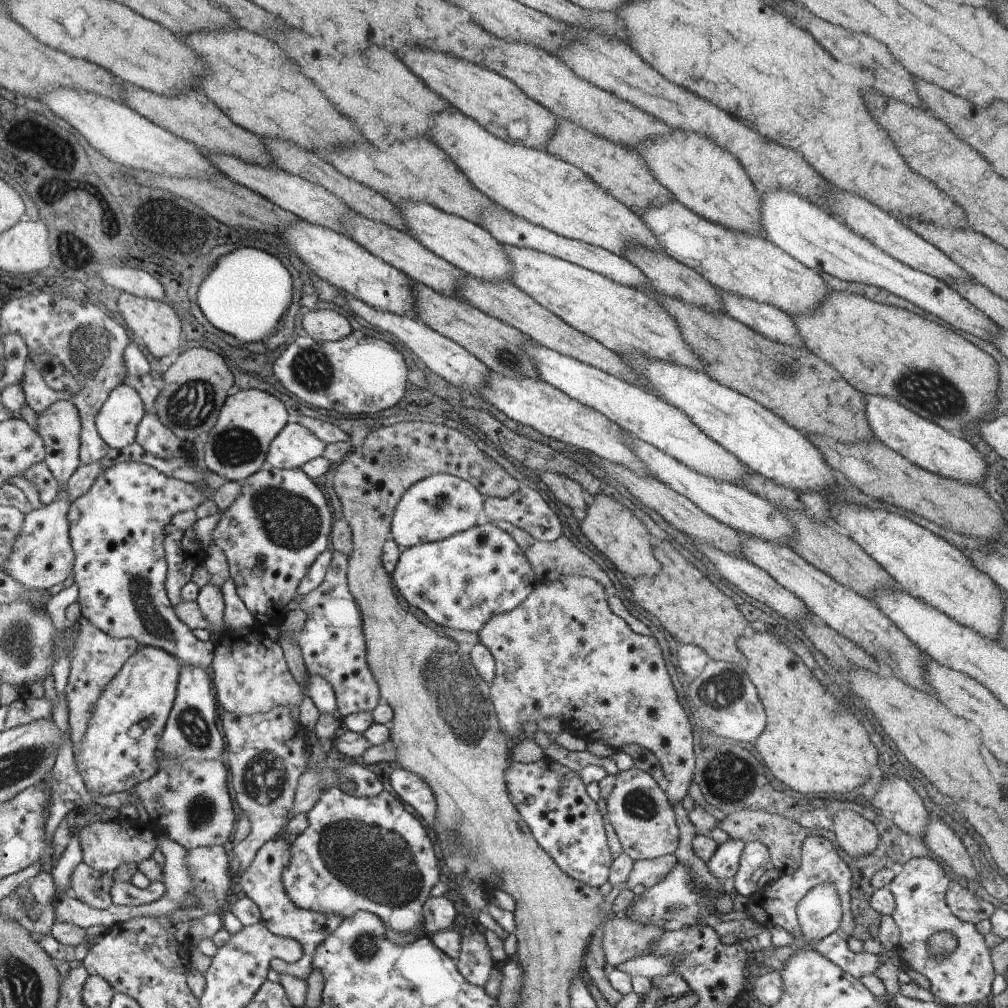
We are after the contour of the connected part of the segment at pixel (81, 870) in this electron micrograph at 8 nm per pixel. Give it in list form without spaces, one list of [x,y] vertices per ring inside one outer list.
[[[81,863],[70,878],[71,894],[98,910],[108,909],[113,904],[110,890],[114,884],[110,875],[94,871],[85,863]]]

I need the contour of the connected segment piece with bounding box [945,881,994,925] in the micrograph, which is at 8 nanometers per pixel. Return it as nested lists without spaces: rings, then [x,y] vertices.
[[[950,882],[945,902],[953,916],[964,923],[978,924],[994,914],[994,906],[982,900],[976,893],[964,888],[959,882]]]

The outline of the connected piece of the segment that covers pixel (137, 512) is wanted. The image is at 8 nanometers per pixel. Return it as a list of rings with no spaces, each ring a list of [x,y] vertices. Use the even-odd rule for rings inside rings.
[[[124,461],[105,471],[86,495],[71,502],[69,522],[71,540],[76,552],[75,584],[80,593],[77,602],[85,617],[101,632],[116,639],[132,638],[142,647],[155,647],[174,656],[184,667],[210,668],[214,662],[215,646],[202,642],[192,630],[175,616],[176,604],[168,597],[168,565],[166,541],[168,524],[176,524],[176,516],[194,510],[214,491],[200,491],[195,484],[168,477],[151,465]]]

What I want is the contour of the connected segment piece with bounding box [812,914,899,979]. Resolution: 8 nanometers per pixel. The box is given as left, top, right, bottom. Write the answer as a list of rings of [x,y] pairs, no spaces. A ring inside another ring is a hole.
[[[850,914],[844,916],[844,922],[840,928],[834,930],[834,934],[829,934],[820,941],[812,942],[814,944],[813,948],[827,960],[830,960],[833,964],[836,964],[844,973],[851,975],[852,977],[860,979],[864,975],[876,973],[879,964],[884,960],[884,958],[897,957],[897,951],[894,952],[884,952],[882,955],[871,955],[869,953],[863,952],[861,954],[852,953],[849,948],[849,939],[855,928],[855,921]]]

